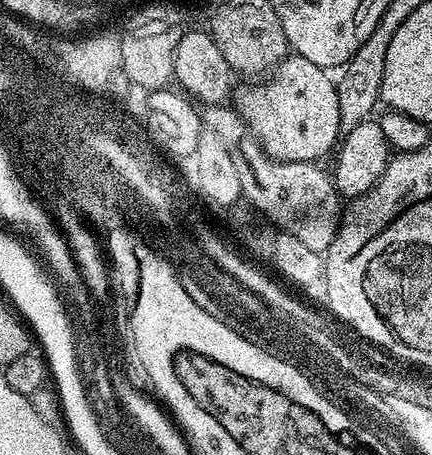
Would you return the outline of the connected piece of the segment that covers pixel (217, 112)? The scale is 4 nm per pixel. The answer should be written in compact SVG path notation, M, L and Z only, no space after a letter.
M202 104L198 113L202 130L214 132L227 147L237 170L241 197L258 213L264 214L280 232L295 236L311 251L328 250L341 218L341 197L330 174L314 162L271 159L250 136L245 121L226 104Z

